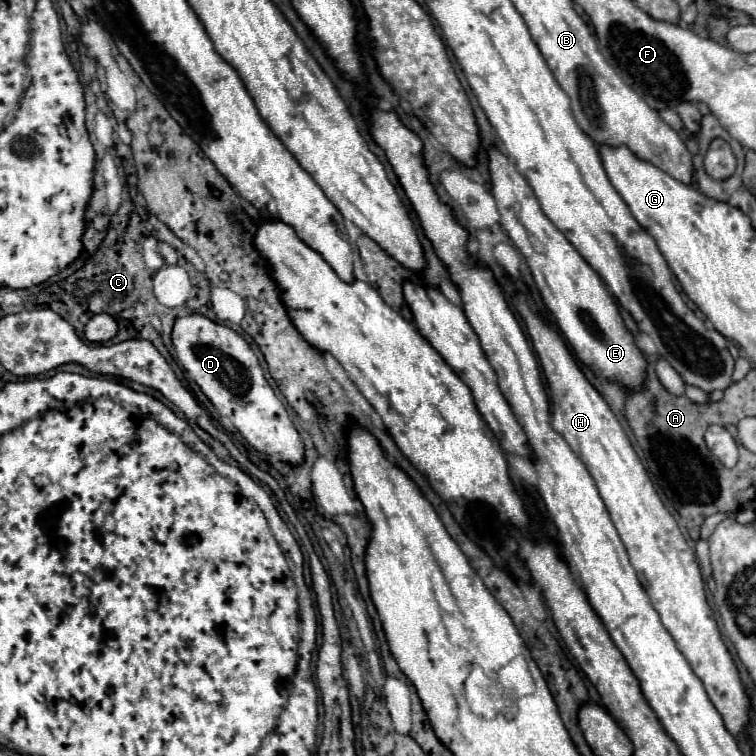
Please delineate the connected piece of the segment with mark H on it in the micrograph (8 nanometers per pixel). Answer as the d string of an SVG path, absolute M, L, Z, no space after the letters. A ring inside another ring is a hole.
M517 295L513 303L525 321L549 385L553 399L553 429L565 437L575 455L587 465L653 609L659 613L661 623L675 639L677 649L689 661L693 673L703 681L705 691L715 709L721 713L727 731L733 737L739 737L751 721L751 695L745 689L735 661L721 639L717 621L705 597L705 585L695 553L679 531L675 517L665 509L661 497L657 495L621 423L597 389L585 379L563 339L551 325L537 319L523 295Z

